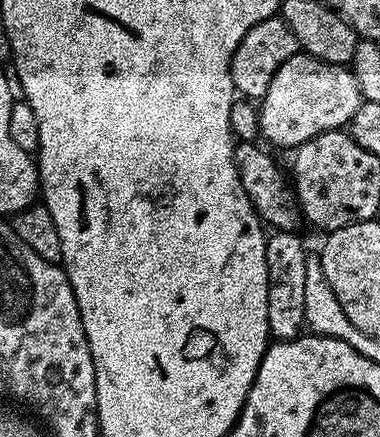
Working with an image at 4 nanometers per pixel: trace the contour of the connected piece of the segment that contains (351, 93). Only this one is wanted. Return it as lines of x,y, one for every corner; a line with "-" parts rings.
297,54
291,56
286,62
282,62
282,66
278,66
274,78
270,78
270,86
266,86
264,96
259,97
259,135
280,148
295,150
302,142
318,134
343,129
354,118
361,103
360,87
351,67
328,64
324,60
316,60
307,54

